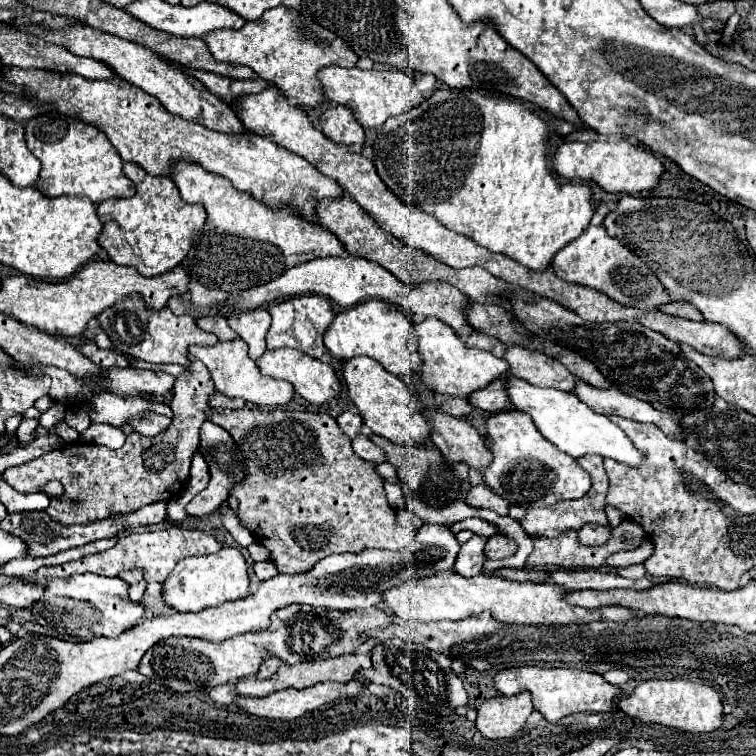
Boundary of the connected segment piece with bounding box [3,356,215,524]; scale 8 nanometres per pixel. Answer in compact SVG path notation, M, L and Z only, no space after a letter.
M191 356L191 364L175 378L173 400L169 406L173 417L169 428L155 438L139 436L137 432L127 434L123 448L111 450L99 444L75 442L61 450L47 452L41 458L9 468L3 478L17 492L39 492L49 480L59 480L65 488L63 498L53 498L47 514L61 524L87 524L103 520L109 514L127 514L135 508L143 508L157 500L171 500L183 480L189 476L191 458L199 446L199 428L207 420L205 410L209 406L209 394L215 386L203 362Z

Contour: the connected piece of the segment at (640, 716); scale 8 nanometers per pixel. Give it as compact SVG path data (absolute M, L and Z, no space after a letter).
M645 680L639 682L635 692L627 698L619 700L619 708L641 722L653 722L661 724L667 728L677 728L681 732L691 732L691 734L703 734L703 732L713 732L719 730L723 724L723 704L711 686L697 684L691 680Z

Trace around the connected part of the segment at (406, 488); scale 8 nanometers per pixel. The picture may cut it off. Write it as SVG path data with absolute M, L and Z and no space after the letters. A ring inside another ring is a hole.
M371 434L369 438L371 438L371 442L375 442L387 454L387 460L397 468L397 474L399 474L399 478L403 482L403 494L405 494L407 508L415 516L419 516L427 524L445 524L445 526L451 526L451 524L461 522L461 520L471 518L471 516L483 518L483 520L495 524L501 530L501 534L513 538L517 542L517 546L519 546L517 554L505 558L505 560L486 559L483 572L491 574L495 570L499 570L499 568L525 568L525 562L527 562L529 554L533 552L533 540L525 534L521 524L517 524L513 518L499 516L497 512L491 512L491 510L467 506L465 496L471 490L467 464L447 464L443 460L443 454L433 446L431 448L427 448L427 446L413 446L413 448L411 446L397 446L397 444L391 444L385 438L379 438L375 434ZM429 474L431 474L431 480L429 480Z

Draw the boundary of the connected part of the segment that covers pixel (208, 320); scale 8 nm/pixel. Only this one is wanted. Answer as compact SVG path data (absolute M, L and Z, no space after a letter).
M217 314L217 316L205 316L205 318L199 318L197 324L207 330L207 332L213 332L219 340L233 340L233 338L239 338L229 326L227 326L227 320L223 314Z

